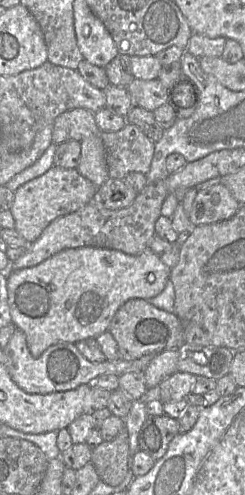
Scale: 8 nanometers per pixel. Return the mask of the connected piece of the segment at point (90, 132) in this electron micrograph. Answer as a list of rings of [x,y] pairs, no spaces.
[[[76,108],[63,112],[53,122],[52,143],[75,140],[81,142],[90,136],[100,135],[94,112]]]

